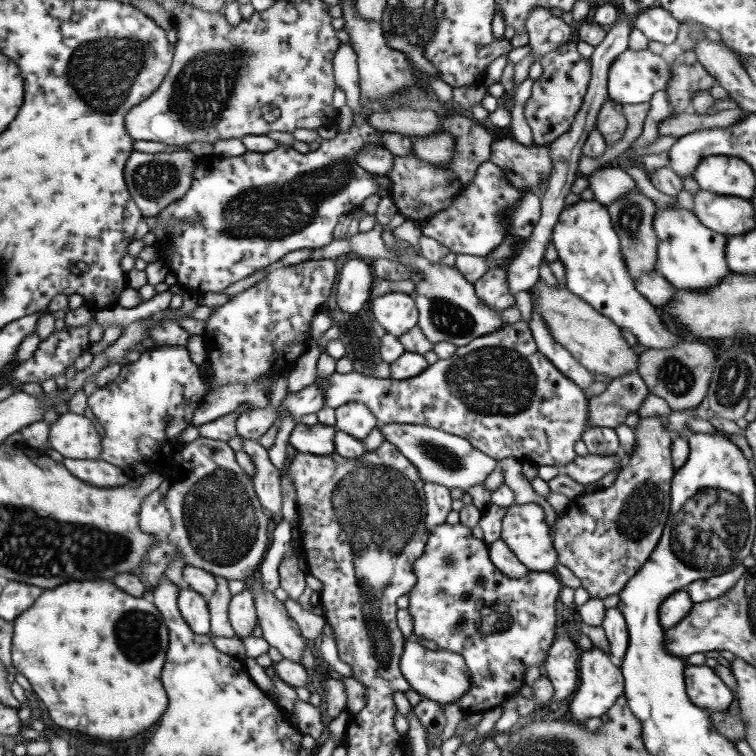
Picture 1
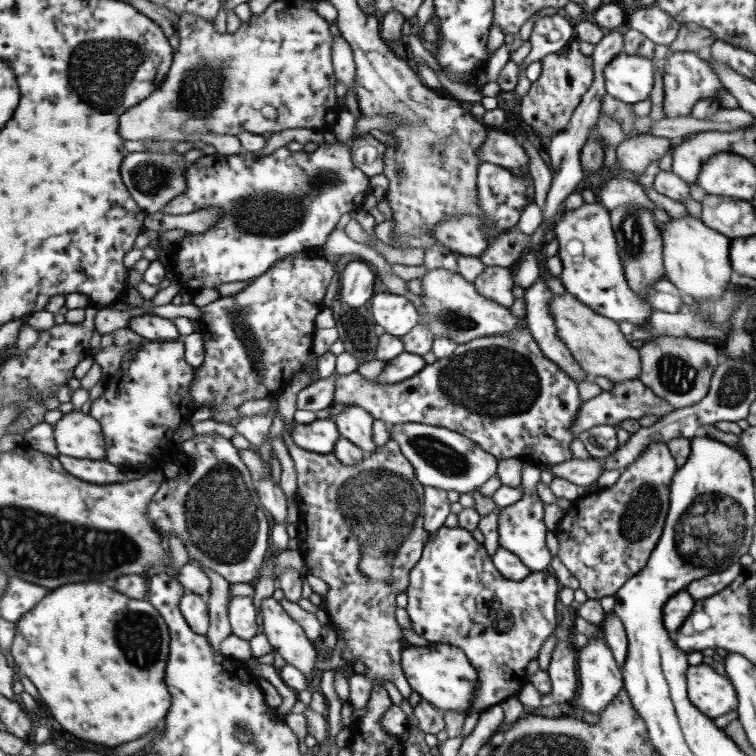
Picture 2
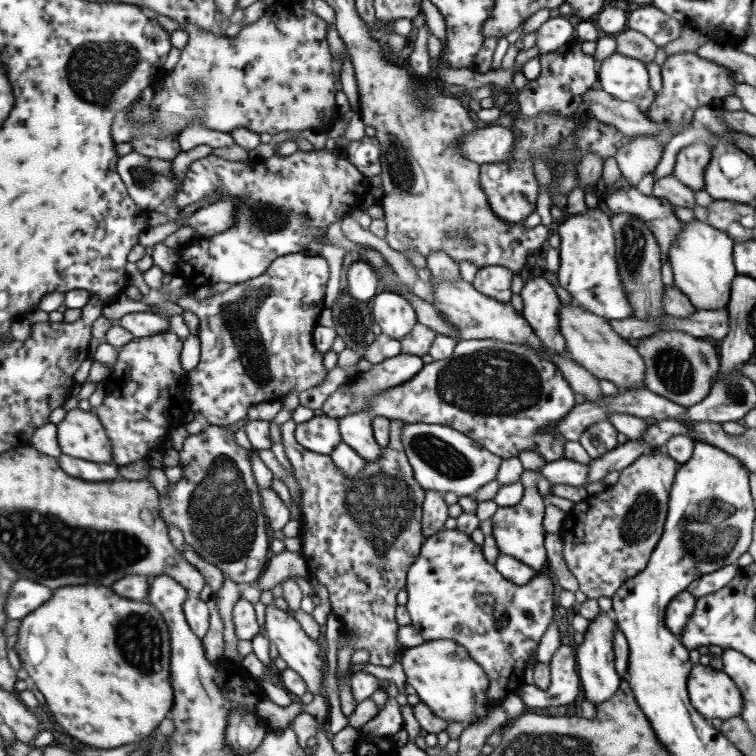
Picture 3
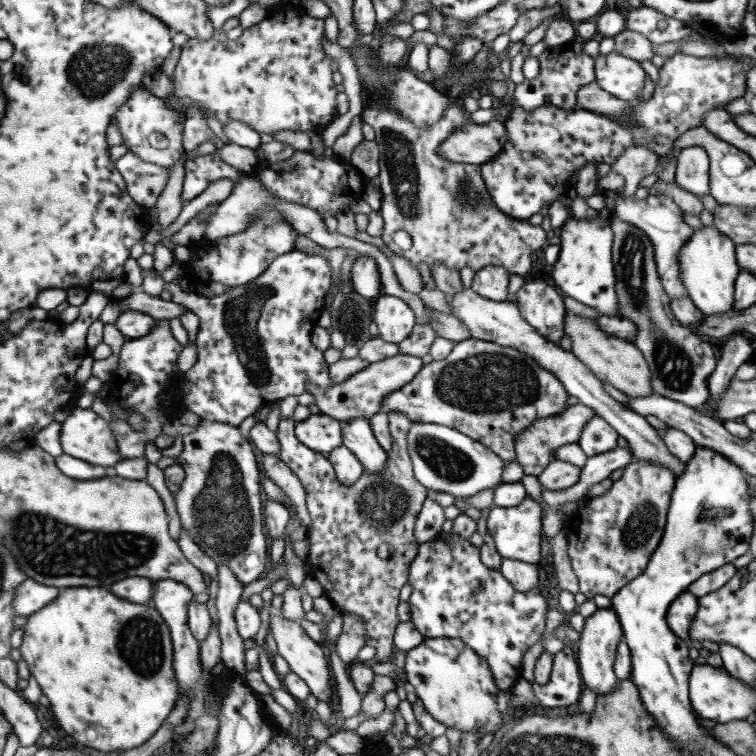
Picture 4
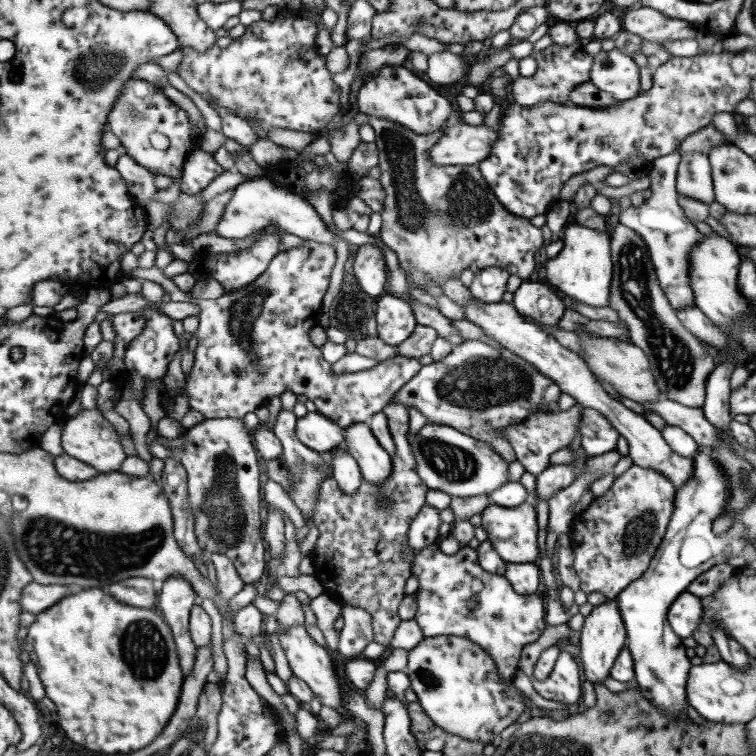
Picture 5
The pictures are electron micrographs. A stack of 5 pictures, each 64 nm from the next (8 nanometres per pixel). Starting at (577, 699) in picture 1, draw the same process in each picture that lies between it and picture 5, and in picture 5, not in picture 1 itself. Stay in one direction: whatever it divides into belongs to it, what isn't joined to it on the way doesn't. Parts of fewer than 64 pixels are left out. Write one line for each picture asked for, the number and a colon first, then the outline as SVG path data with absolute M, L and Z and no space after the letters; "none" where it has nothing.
2: M591 638L579 652L577 652L577 678L579 678L579 692L575 696L575 706L583 712L601 714L607 704L623 690L623 674L615 664L609 648L605 646L605 638Z
3: M599 614L595 616L589 626L587 626L587 632L583 634L583 642L579 646L575 646L575 660L577 660L577 674L579 674L579 682L583 686L583 692L581 692L581 700L589 700L593 706L597 704L603 704L605 700L609 700L619 684L621 684L621 676L615 672L615 654L613 654L613 648L611 648L611 642L613 642L613 636L617 632L617 624L607 616L607 614Z
4: M597 608L583 626L583 632L579 634L579 642L573 646L575 656L577 656L577 666L579 666L579 674L581 680L585 682L587 688L591 688L591 692L595 692L595 696L603 696L613 692L613 688L617 686L615 682L619 680L613 672L615 666L615 650L617 644L623 640L623 630L619 624L619 616L615 614L615 610L609 608Z
5: M605 600L599 606L593 606L591 614L585 618L581 632L577 632L577 646L579 646L579 666L583 670L583 674L587 676L587 680L595 686L603 686L603 680L609 676L609 670L613 668L619 652L625 646L625 626L623 626L623 618L617 606L617 600Z

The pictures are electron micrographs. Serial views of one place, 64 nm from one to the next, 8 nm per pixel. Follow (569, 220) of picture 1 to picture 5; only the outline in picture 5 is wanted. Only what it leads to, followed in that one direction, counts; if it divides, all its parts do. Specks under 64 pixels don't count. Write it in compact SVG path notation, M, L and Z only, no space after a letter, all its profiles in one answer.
M567 224L561 236L563 250L543 264L545 280L549 282L549 286L565 300L579 302L591 308L609 306L609 286L613 276L609 238L609 230L593 230L581 224Z

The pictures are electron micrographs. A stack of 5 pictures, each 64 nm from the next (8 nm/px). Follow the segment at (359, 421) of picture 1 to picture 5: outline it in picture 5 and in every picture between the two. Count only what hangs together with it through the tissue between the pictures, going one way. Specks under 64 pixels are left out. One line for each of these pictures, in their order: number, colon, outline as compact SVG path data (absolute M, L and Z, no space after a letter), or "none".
2: M347 406L347 410L333 416L333 420L339 428L339 434L345 436L355 446L359 446L363 450L363 456L371 456L377 450L373 442L375 418L367 410L359 406Z
3: M353 412L339 418L341 442L351 446L365 462L381 458L381 446L373 436L373 418L367 412Z
4: M353 418L349 422L341 422L343 430L343 446L353 452L353 456L361 462L363 470L369 474L379 474L387 466L387 452L377 444L375 432L367 418Z
5: M363 422L347 426L343 430L343 438L345 450L359 464L363 480L367 480L373 488L379 488L383 482L387 482L393 468L393 458L379 446L377 438L371 434L371 428Z

